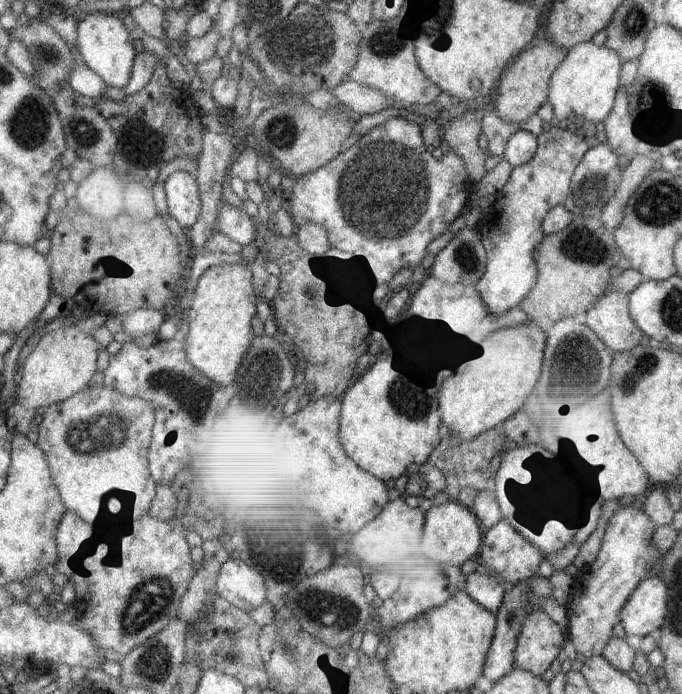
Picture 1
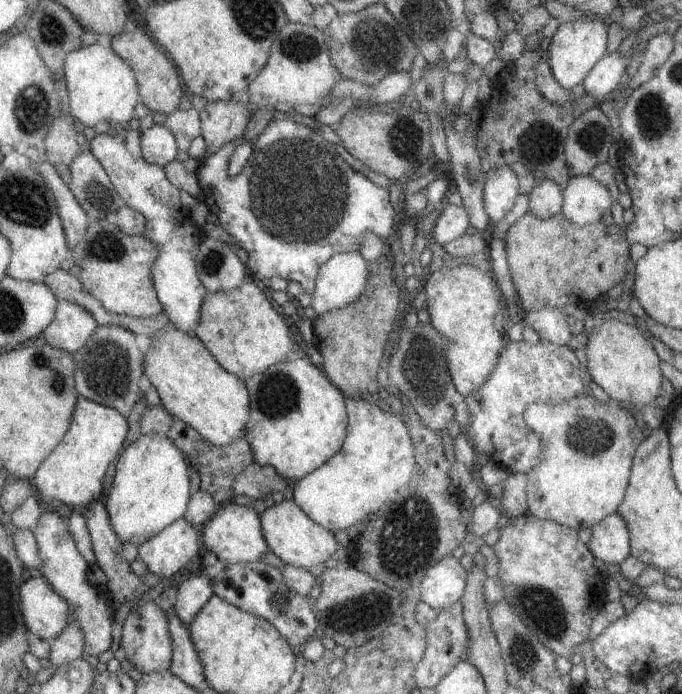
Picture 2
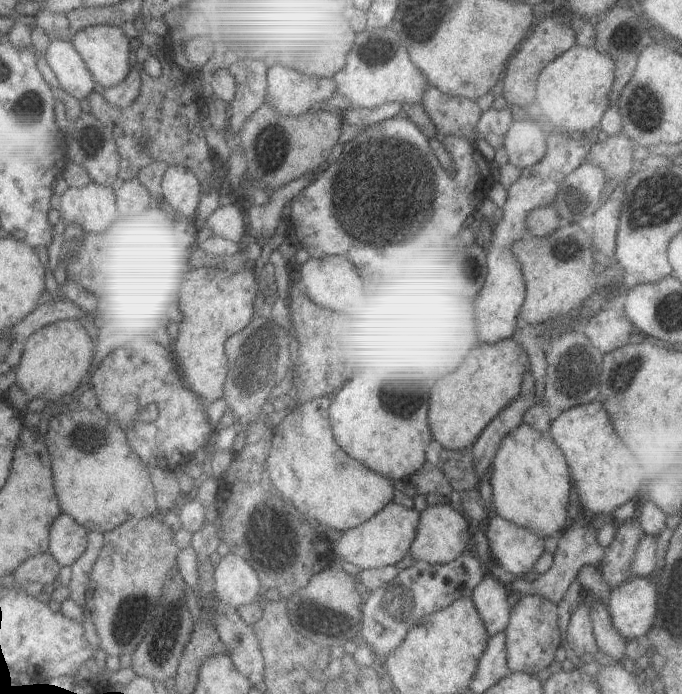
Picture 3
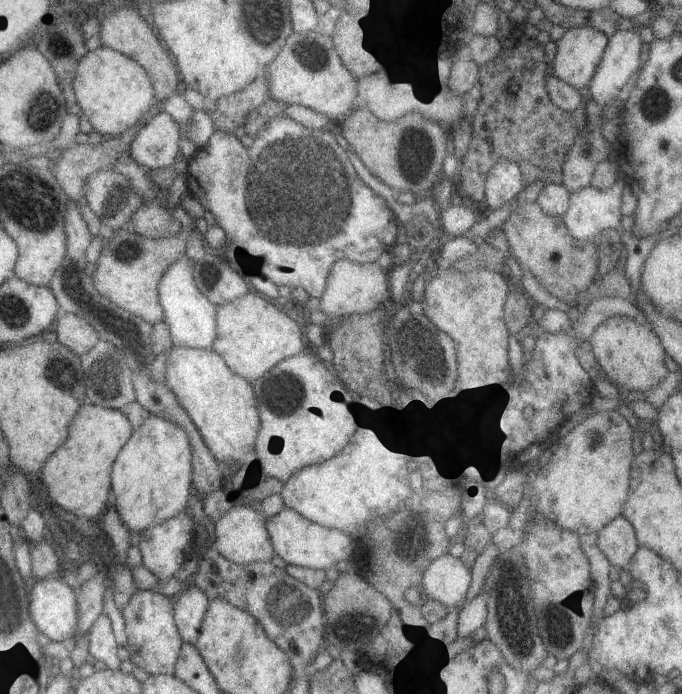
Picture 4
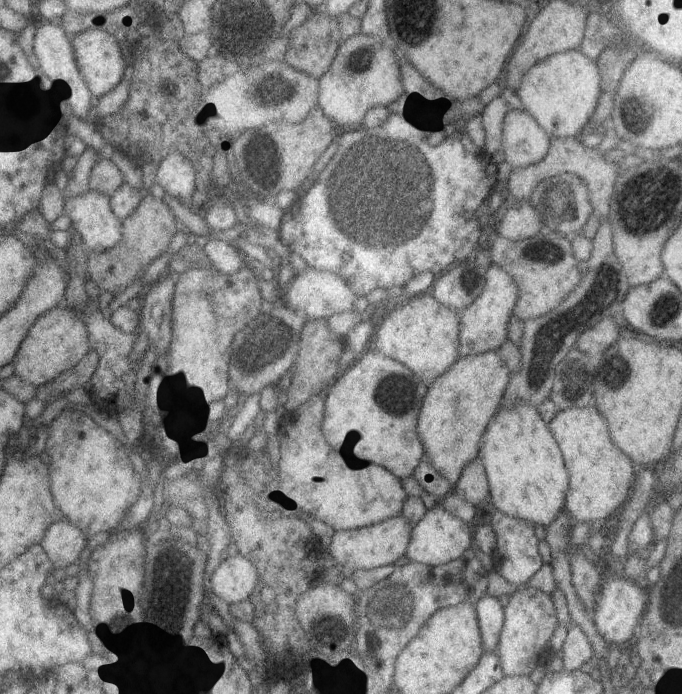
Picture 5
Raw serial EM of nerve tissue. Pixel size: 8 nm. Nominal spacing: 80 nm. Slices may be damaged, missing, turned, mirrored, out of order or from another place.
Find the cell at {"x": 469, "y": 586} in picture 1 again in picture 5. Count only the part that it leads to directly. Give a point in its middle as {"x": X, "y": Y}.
{"x": 490, "y": 614}

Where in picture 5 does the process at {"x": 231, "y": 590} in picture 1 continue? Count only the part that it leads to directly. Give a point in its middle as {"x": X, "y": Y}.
{"x": 232, "y": 581}

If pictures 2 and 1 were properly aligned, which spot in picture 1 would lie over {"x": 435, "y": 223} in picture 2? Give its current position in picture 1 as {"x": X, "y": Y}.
{"x": 246, "y": 223}

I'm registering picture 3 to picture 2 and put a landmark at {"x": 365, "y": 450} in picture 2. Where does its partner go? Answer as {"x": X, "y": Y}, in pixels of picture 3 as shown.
{"x": 316, "y": 450}

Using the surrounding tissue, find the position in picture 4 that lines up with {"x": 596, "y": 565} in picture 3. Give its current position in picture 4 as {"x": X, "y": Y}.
{"x": 85, "y": 565}

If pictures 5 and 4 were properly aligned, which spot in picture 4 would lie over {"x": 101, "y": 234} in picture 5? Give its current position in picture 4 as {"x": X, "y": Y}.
{"x": 580, "y": 234}

